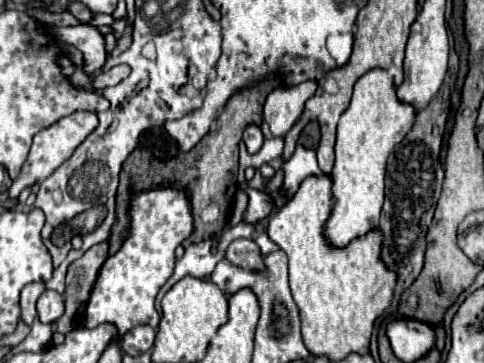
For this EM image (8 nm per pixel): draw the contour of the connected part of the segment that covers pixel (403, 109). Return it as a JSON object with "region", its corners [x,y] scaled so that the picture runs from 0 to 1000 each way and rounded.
{"region":[[[771,187],[738,220],[725,287],[696,342],[696,435],[684,474],[692,573],[671,617],[671,650],[688,678],[713,678],[729,656],[779,623],[795,540],[800,435],[853,353],[857,320],[857,292],[820,270],[820,237],[800,193]]]}

